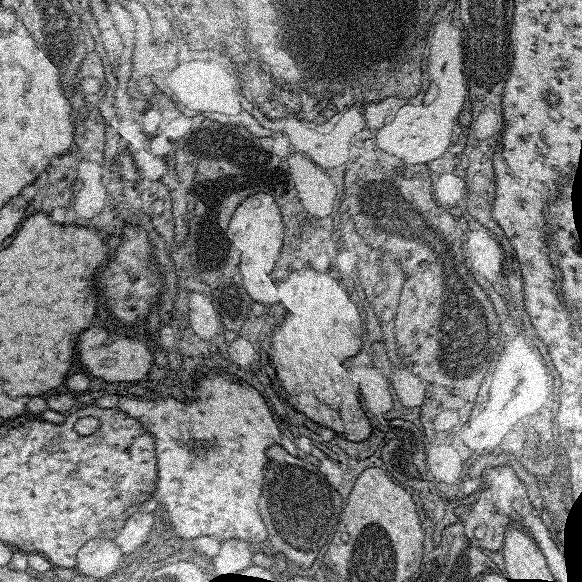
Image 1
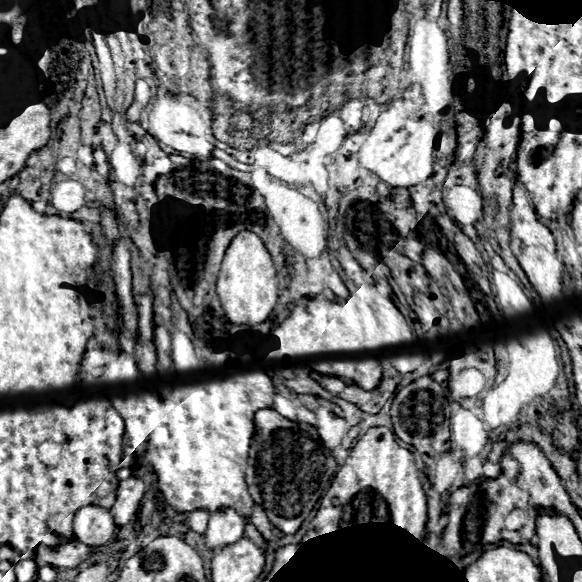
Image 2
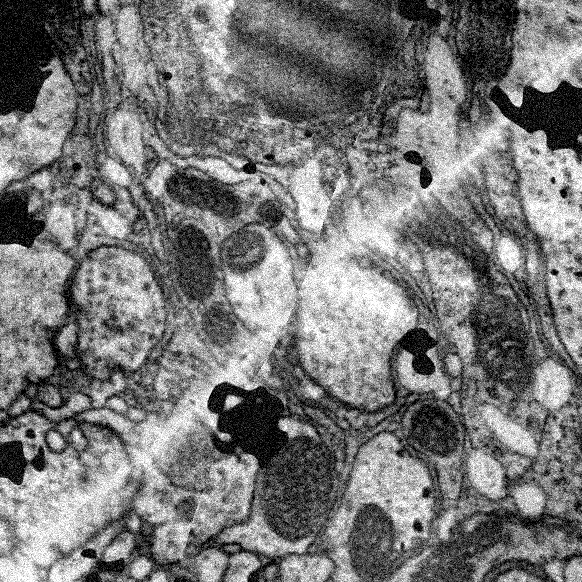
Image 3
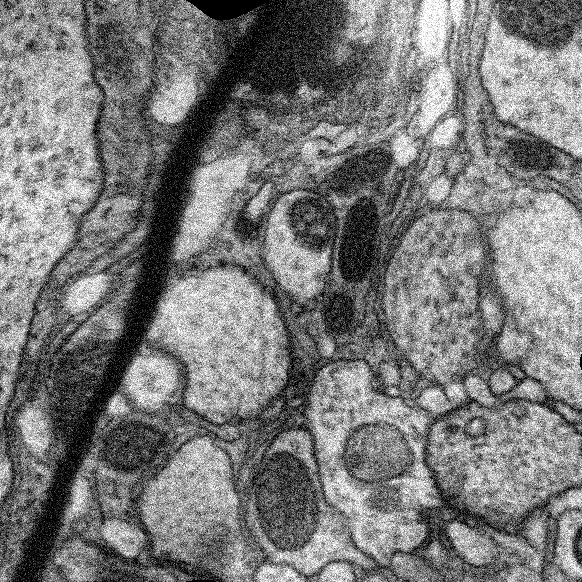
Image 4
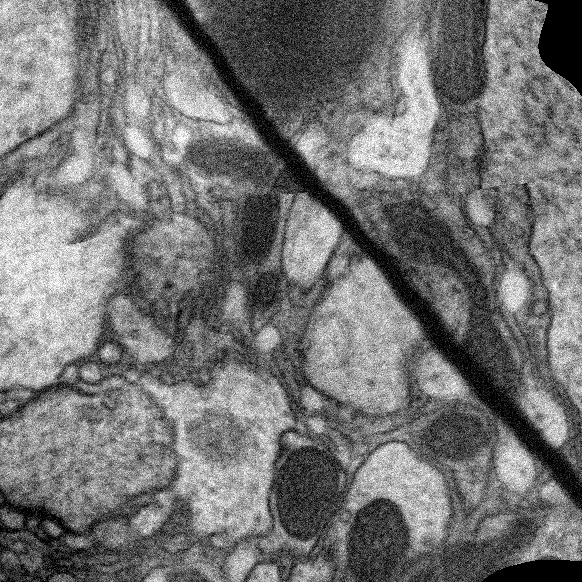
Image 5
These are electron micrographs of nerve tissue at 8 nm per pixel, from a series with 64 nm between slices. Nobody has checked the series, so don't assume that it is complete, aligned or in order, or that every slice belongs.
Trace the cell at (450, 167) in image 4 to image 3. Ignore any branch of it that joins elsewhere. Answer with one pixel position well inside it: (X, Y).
(102, 192)

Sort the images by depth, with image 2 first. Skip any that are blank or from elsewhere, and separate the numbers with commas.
2, 1, 5, 3, 4

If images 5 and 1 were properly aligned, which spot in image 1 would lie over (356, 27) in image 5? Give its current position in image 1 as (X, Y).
(396, 21)

